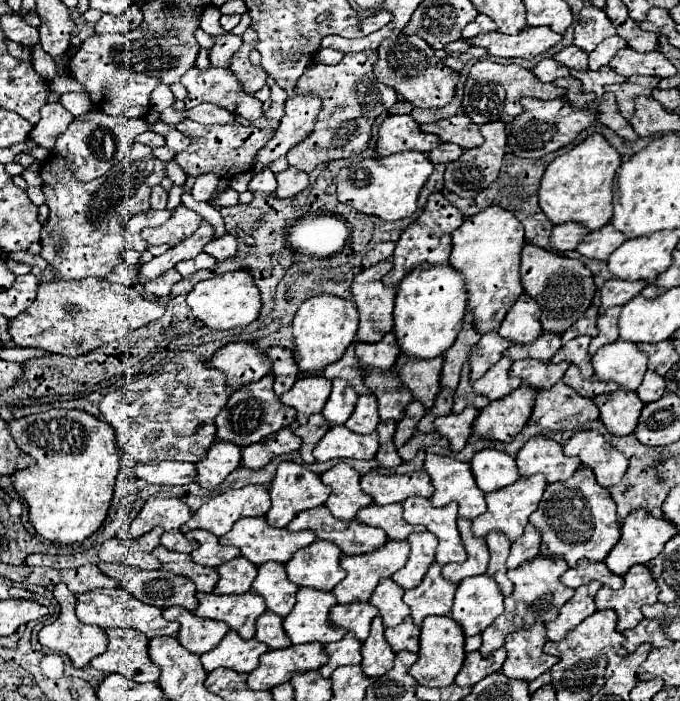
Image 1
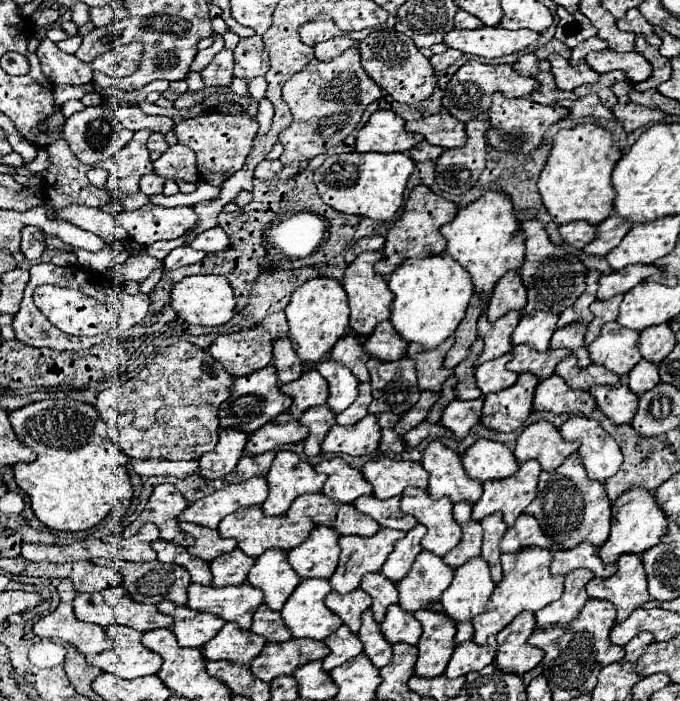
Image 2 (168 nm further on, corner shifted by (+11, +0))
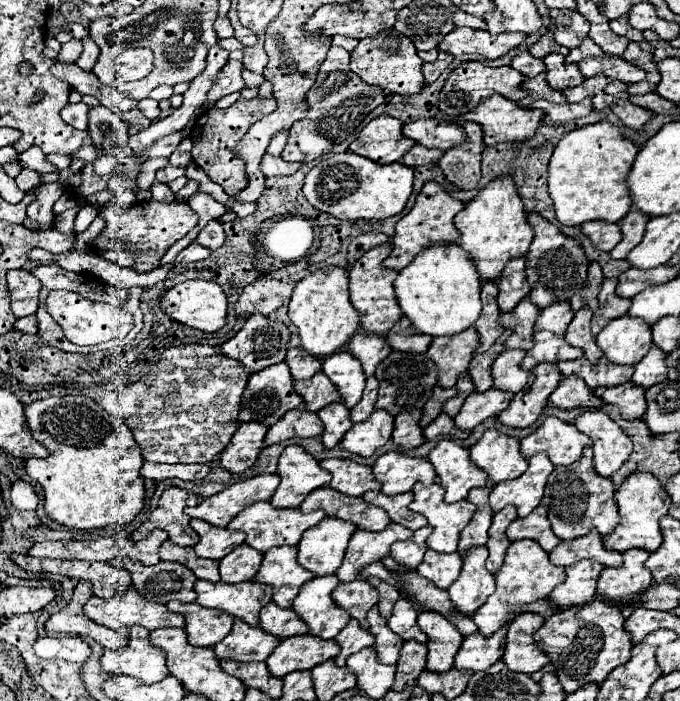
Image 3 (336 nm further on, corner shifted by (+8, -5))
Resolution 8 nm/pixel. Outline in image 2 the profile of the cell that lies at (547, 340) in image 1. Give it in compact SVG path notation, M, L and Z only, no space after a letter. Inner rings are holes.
M540 311L540 315L524 315L512 335L514 345L526 343L538 351L546 351L556 329L556 321L558 315L548 315L546 311Z

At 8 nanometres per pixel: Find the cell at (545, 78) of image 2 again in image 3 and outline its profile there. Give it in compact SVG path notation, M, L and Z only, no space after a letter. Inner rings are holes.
M539 74L535 78L527 78L523 84L529 90L529 96L525 100L521 100L521 106L531 106L537 100L549 100L549 102L567 102L565 94L561 90L553 90L547 80L545 74Z

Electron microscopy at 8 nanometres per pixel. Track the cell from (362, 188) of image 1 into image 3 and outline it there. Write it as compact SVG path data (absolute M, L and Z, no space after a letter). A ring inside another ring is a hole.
M353 152L323 158L305 176L303 194L311 206L341 220L385 220L399 214L413 192L413 170L401 162L377 164Z

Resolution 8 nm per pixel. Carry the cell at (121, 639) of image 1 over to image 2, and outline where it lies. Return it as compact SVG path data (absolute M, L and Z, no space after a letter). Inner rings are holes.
M110 625L108 635L112 637L112 647L88 657L90 665L122 679L136 679L160 671L162 659L142 645L140 631L126 625Z

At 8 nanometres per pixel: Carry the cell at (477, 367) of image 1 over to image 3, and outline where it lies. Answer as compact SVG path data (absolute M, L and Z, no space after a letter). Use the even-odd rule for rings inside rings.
M523 298L511 312L501 314L499 322L505 330L511 332L511 336L505 342L505 350L519 348L519 350L529 350L533 344L533 324L539 314L539 308L531 304L529 298Z

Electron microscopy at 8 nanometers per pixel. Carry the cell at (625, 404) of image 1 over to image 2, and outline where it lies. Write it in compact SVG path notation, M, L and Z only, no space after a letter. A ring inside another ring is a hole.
M624 383L620 385L600 385L590 389L592 397L598 403L598 409L610 417L614 423L630 423L638 409L638 395L630 391Z

